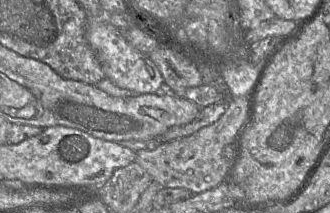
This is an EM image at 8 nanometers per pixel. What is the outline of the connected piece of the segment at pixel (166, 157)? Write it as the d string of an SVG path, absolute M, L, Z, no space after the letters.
M232 97L227 102L224 114L213 124L190 136L160 143L152 150L136 152L135 162L139 164L160 187L184 188L193 194L210 190L224 182L228 161L223 156L223 148L232 144L241 127L247 111L244 97Z

